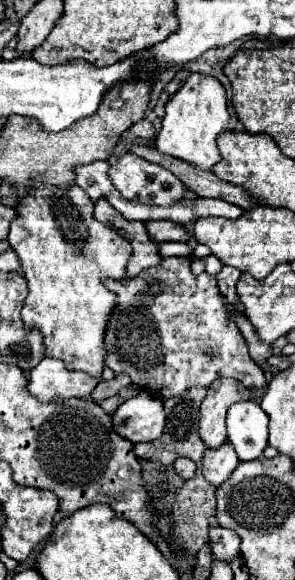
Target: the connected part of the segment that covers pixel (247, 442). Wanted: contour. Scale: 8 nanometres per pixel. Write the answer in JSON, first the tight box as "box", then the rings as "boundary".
{"box":[228,401,268,461],"boundary":[[[254,401],[234,403],[228,409],[228,441],[234,445],[240,461],[252,461],[268,445],[268,415]]]}

